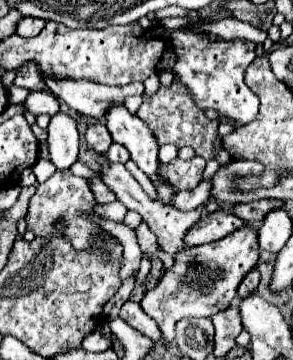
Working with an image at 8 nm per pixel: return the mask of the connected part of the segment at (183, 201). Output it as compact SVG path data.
M201 181L191 191L177 191L175 197L171 197L171 205L179 211L197 209L201 203L209 201L209 189L211 189L211 181Z

